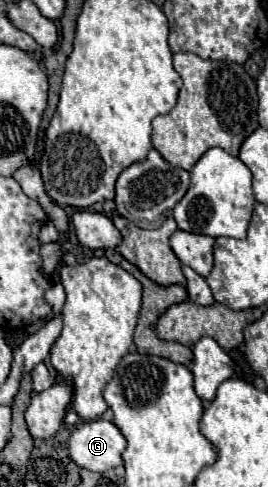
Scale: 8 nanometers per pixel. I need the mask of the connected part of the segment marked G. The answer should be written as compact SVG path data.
M107 419L83 421L69 439L69 457L83 469L107 471L123 465L121 453L127 441L123 433Z

